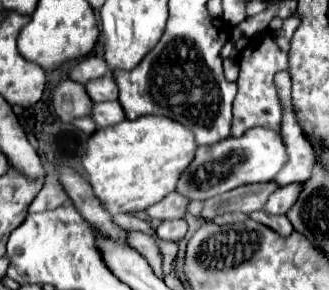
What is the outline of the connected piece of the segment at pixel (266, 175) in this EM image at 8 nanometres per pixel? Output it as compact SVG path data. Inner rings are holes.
M253 128L253 130L247 130L245 136L241 138L227 138L219 144L197 148L193 162L181 174L175 192L181 192L191 200L193 198L207 200L245 184L269 182L281 170L285 160L287 160L287 154L285 154L281 136L265 128Z

